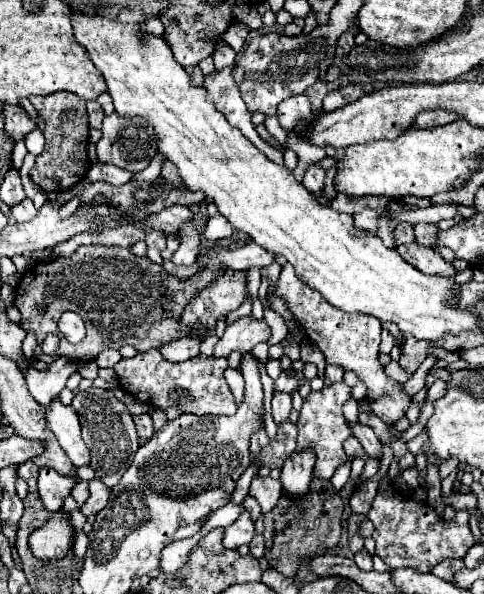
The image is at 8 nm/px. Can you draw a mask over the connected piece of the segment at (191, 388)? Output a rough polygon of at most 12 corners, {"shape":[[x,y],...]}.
{"shape":[[156,348],[114,366],[152,408],[232,416],[226,358],[172,364]]}

